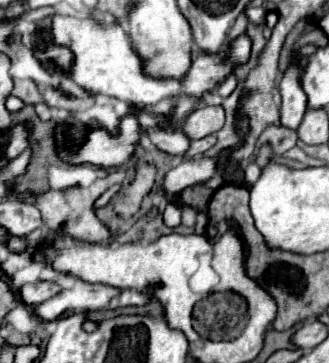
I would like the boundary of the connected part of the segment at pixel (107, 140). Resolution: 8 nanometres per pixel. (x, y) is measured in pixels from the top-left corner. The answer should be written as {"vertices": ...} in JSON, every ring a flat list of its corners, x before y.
{"vertices":[[128,114,122,118,120,134,112,136,110,132,96,128,88,132,88,138,84,144,76,146,66,138,66,126,56,126,56,142,58,142,58,154,62,160,70,164,84,164,90,162,94,166,110,168,110,166,122,166,134,152,134,148,140,144,140,126,134,114]]}

